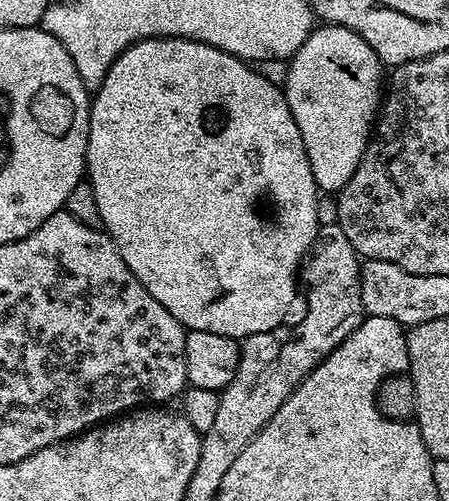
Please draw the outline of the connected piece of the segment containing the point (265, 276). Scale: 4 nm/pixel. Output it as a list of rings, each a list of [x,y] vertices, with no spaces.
[[[146,38],[127,46],[106,72],[104,82],[90,102],[86,178],[94,188],[94,200],[98,200],[102,227],[111,236],[122,260],[126,260],[126,268],[130,268],[146,292],[150,292],[150,296],[154,296],[154,300],[188,330],[218,332],[218,336],[243,340],[255,334],[272,334],[283,324],[296,298],[296,269],[299,266],[301,269],[321,228],[316,203],[318,191],[298,124],[294,124],[294,116],[281,87],[264,79],[243,58],[236,58],[205,42],[189,42],[187,38]]]

